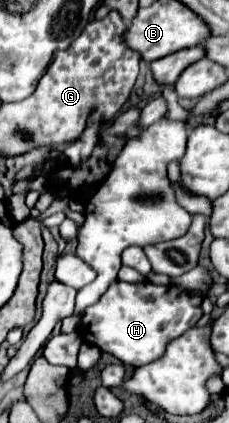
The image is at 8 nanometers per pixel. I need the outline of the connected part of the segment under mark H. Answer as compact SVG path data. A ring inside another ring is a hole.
M113 281L105 295L95 305L85 309L79 323L79 333L83 341L97 345L105 353L111 353L123 365L147 365L163 357L165 345L169 345L171 339L183 335L187 329L197 325L203 315L201 301L203 297L181 289L179 285L163 287L149 281Z

